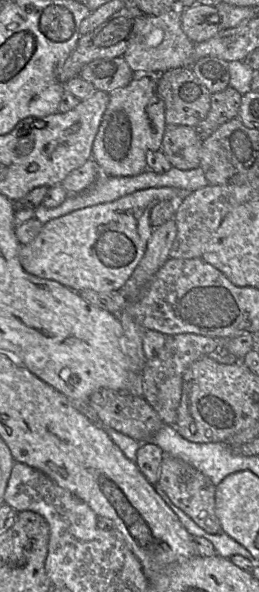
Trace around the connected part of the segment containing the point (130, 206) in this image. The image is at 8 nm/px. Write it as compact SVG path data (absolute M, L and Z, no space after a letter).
M174 187L148 188L52 219L43 224L31 243L20 246L20 263L27 273L56 281L76 292L116 292L130 278L145 253L153 229L151 209L161 201L178 201L186 195Z

